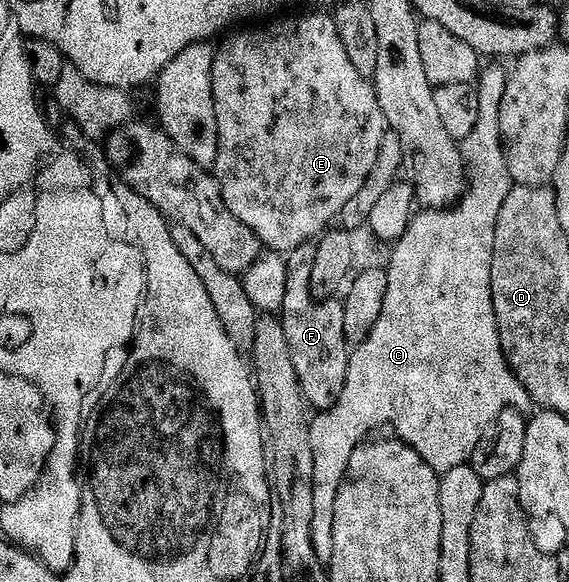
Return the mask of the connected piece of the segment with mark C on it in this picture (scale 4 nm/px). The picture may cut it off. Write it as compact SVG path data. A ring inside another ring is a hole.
M499 67L482 68L477 80L477 123L469 132L469 137L461 140L461 150L463 152L463 164L467 170L467 189L463 192L462 199L453 207L446 209L423 209L412 218L411 224L405 229L401 238L396 239L391 251L391 264L386 264L388 273L388 289L385 292L384 305L381 308L381 317L378 318L372 332L365 338L365 341L356 346L351 353L349 361L349 373L345 377L345 389L341 397L337 397L337 405L333 405L328 411L322 412L317 419L317 506L313 513L313 541L316 549L319 550L319 558L330 560L333 553L333 541L331 540L331 522L333 521L333 509L337 501L339 487L343 483L343 475L349 469L349 457L353 457L356 447L368 438L370 431L375 431L378 427L391 426L396 436L402 439L421 457L427 464L437 472L445 472L449 469L470 464L471 454L479 447L479 442L492 430L493 424L505 408L512 407L524 413L531 413L536 410L535 403L529 397L525 385L517 381L517 377L509 369L509 365L503 356L501 349L501 337L497 329L497 317L493 313L493 297L491 296L491 270L493 269L493 249L495 248L495 238L497 237L497 217L501 213L501 205L505 205L512 198L511 174L509 165L505 161L503 152L503 142L501 141L501 97L507 84L508 72L502 71Z

